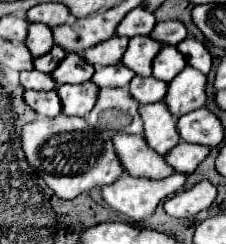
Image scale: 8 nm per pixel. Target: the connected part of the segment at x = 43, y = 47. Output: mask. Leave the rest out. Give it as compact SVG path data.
M30 23L28 37L26 37L26 45L28 45L32 57L46 55L54 47L52 29L48 25L44 25L44 23Z

